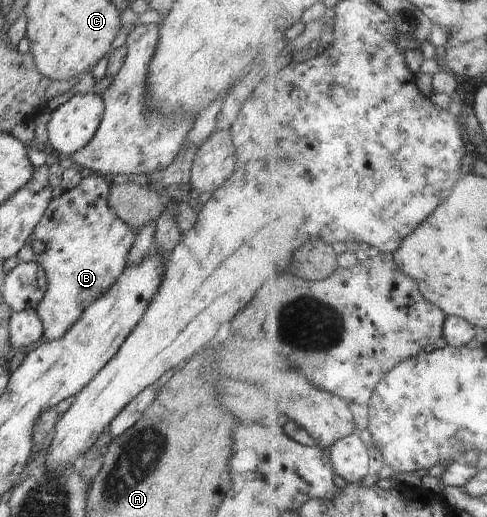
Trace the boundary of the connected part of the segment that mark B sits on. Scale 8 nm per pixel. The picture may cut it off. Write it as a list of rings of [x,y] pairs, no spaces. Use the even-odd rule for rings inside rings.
[[[94,173],[81,178],[77,188],[65,190],[59,198],[52,199],[45,209],[43,218],[34,228],[29,242],[16,255],[19,263],[35,263],[45,271],[46,291],[35,308],[43,324],[44,340],[58,341],[63,338],[79,320],[85,308],[103,296],[127,267],[127,256],[136,238],[136,231],[119,220],[109,208],[107,199],[111,188],[110,181],[101,175]],[[35,240],[45,244],[41,254],[36,254],[31,248]]]

